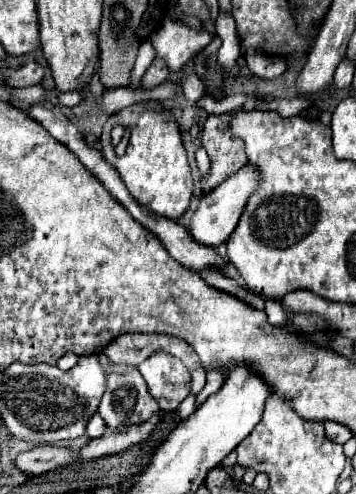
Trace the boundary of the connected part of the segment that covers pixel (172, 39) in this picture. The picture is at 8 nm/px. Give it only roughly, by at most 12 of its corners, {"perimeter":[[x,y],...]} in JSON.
{"perimeter":[[164,20],[150,38],[156,58],[180,72],[212,34]]}

